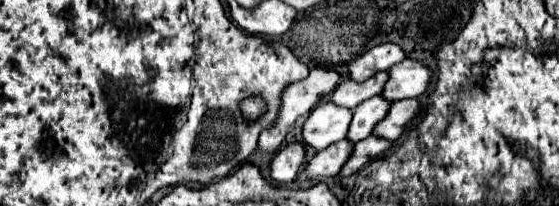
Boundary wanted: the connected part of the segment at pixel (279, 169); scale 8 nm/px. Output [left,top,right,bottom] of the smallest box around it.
[269,144,305,184]

